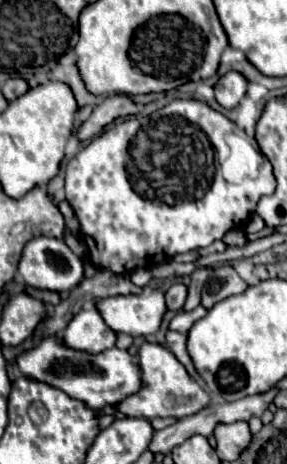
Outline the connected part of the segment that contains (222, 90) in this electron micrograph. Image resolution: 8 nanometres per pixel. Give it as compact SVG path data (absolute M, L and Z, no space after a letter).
M227 72L215 84L215 98L223 108L235 108L247 92L247 78L239 72Z

